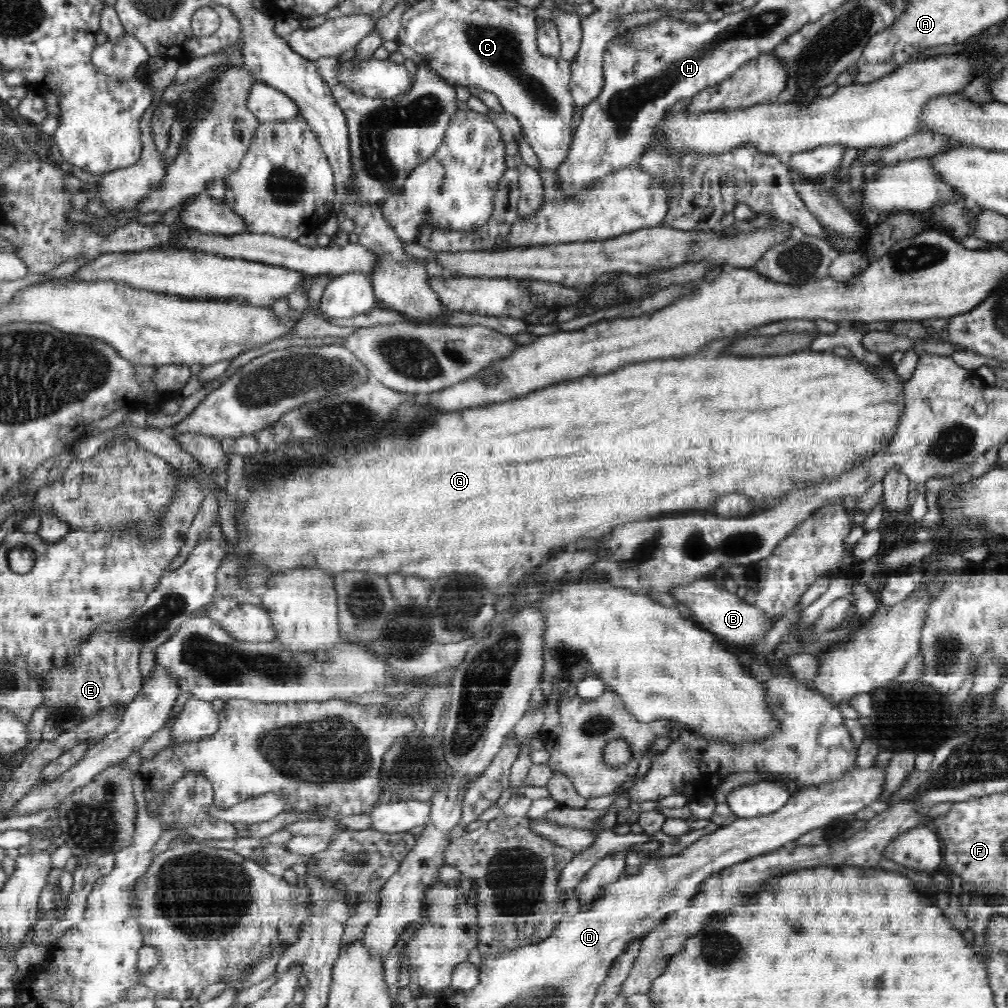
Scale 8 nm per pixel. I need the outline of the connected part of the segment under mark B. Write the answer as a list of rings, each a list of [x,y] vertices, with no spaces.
[[[714,579],[695,580],[676,585],[672,590],[672,596],[676,602],[680,602],[680,607],[685,612],[692,610],[690,617],[693,622],[698,623],[701,628],[706,628],[706,631],[718,635],[726,643],[743,645],[750,649],[750,646],[772,628],[766,613],[758,611],[758,608],[738,598],[735,593],[728,592],[724,585],[716,584]]]

